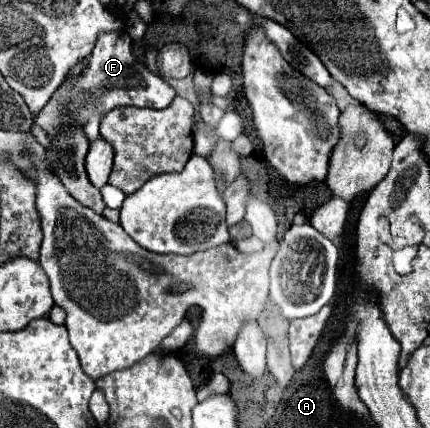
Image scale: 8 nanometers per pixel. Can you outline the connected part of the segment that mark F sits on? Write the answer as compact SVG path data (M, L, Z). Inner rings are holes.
M104 32L98 36L88 68L78 80L66 80L60 90L50 98L50 104L38 114L34 126L40 126L46 134L58 124L66 124L68 116L74 116L74 124L86 124L96 112L110 112L116 106L142 106L142 108L166 108L176 96L176 90L158 74L152 74L140 60L132 56L132 40L126 32Z

